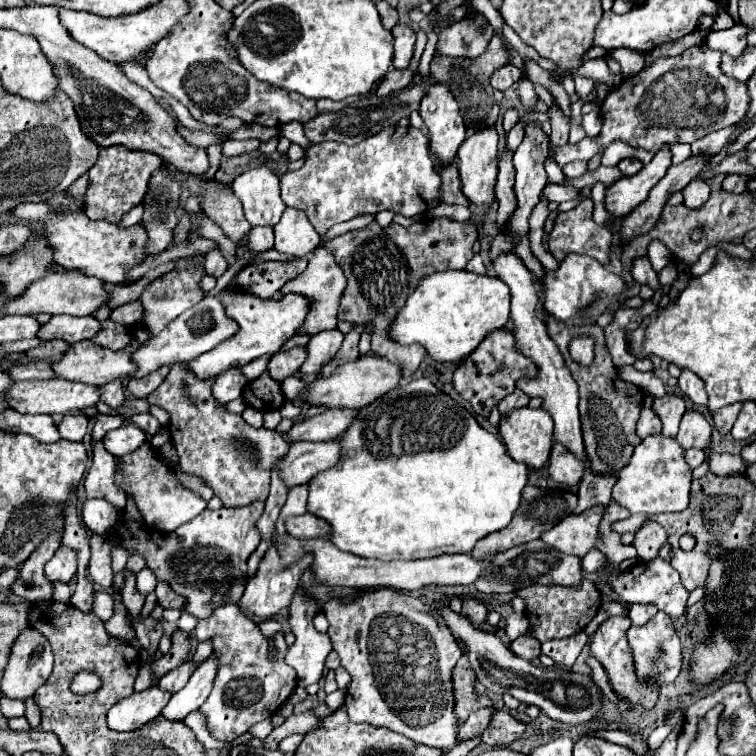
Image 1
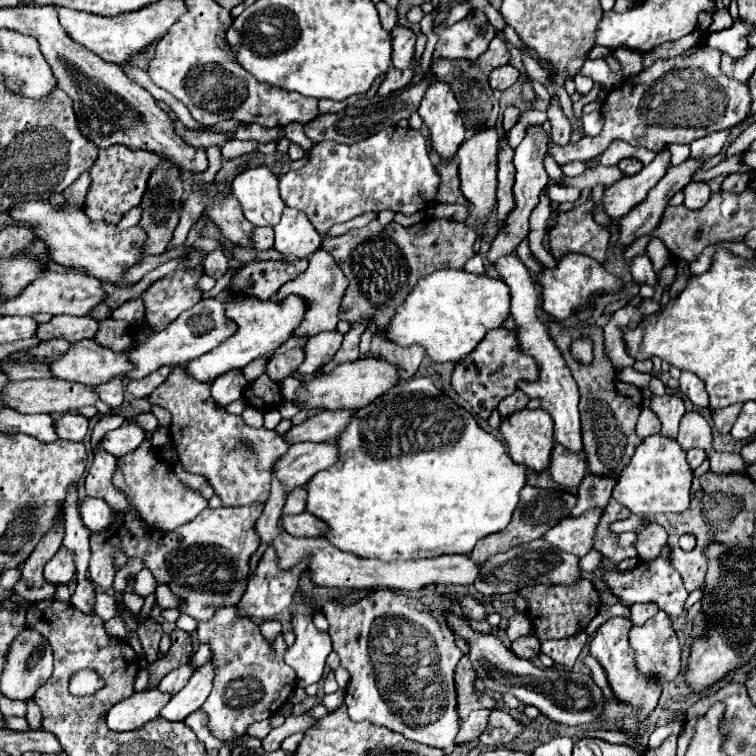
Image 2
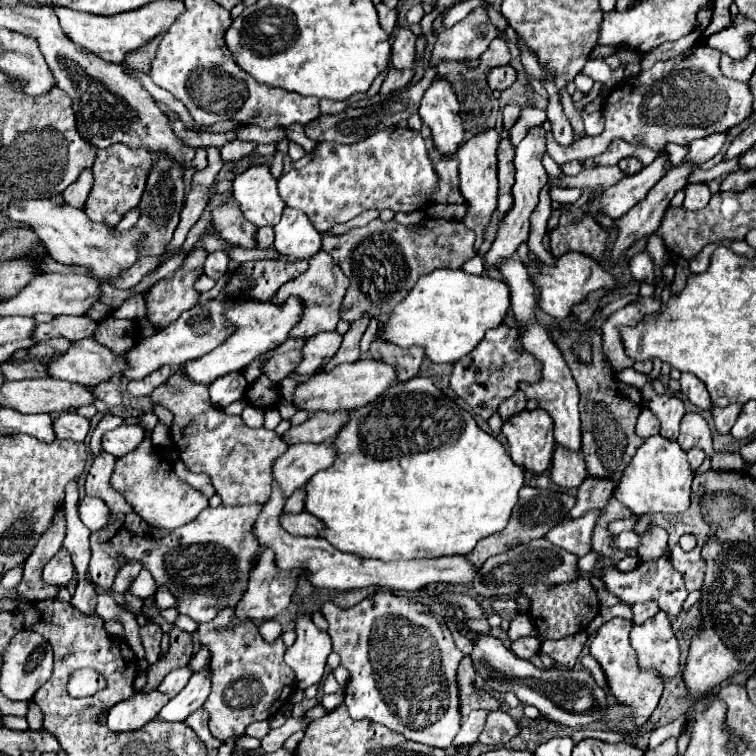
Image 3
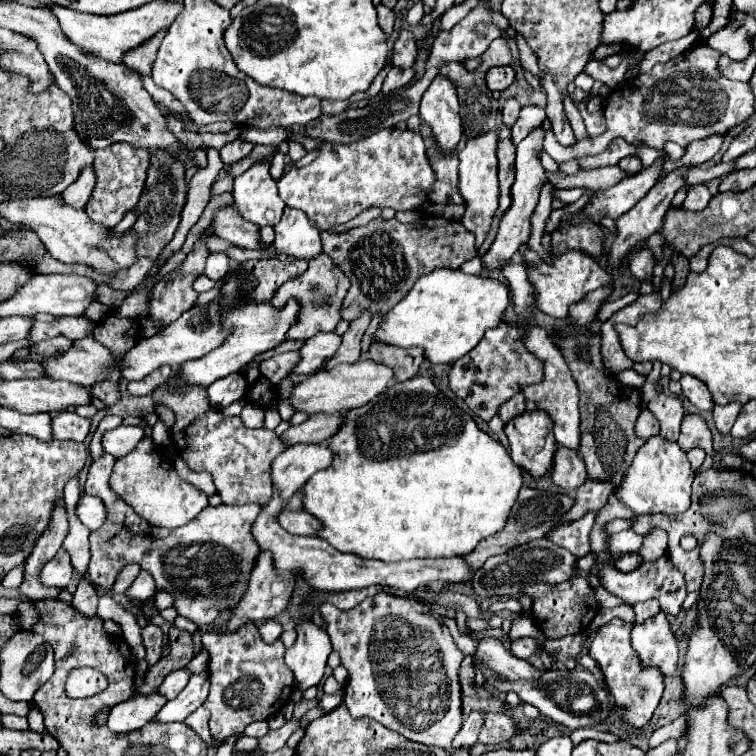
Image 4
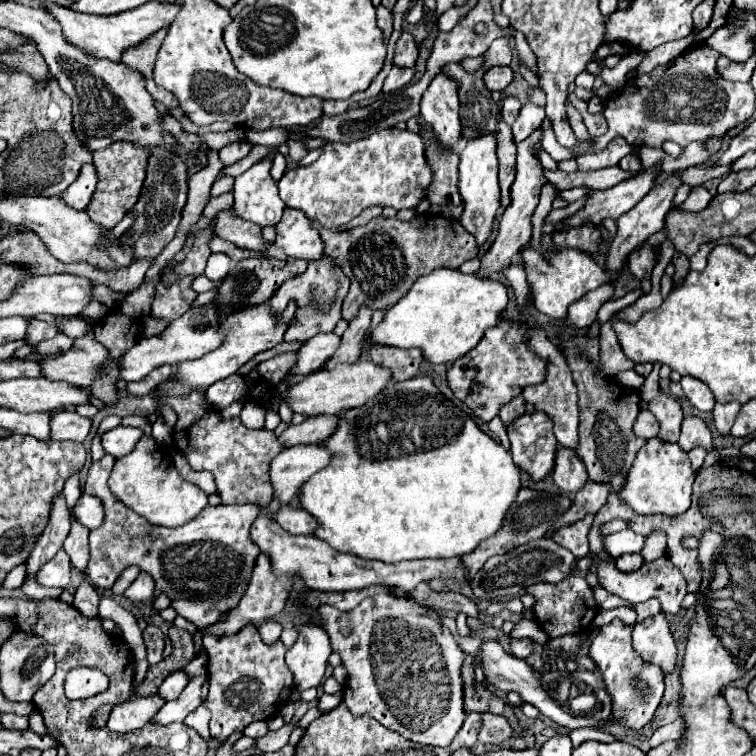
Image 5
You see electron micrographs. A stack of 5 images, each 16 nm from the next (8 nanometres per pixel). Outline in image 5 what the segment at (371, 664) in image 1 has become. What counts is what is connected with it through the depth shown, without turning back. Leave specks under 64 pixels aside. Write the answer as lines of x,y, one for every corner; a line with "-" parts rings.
376,594
348,612
324,604
318,608
318,618
348,670
342,694
354,716
368,714
418,744
450,746
466,716
460,676
466,652
440,624
438,612
420,608
410,598

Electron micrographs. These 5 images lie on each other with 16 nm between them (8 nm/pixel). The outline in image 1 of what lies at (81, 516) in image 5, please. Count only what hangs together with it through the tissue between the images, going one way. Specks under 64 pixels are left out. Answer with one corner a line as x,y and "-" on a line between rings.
88,498
82,504
82,520
92,532
106,532
116,520
118,514
112,506
108,506
106,500
102,498

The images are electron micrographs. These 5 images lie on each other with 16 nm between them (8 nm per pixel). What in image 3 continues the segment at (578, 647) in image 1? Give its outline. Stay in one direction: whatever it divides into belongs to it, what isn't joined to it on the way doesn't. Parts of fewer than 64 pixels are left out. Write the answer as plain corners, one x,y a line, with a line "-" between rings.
578,632
574,636
566,636
566,638
560,638
560,640
544,640
542,652
546,652
552,660
556,660
556,662
560,662
560,664
564,664
566,668
572,670
586,640
588,640
586,632

